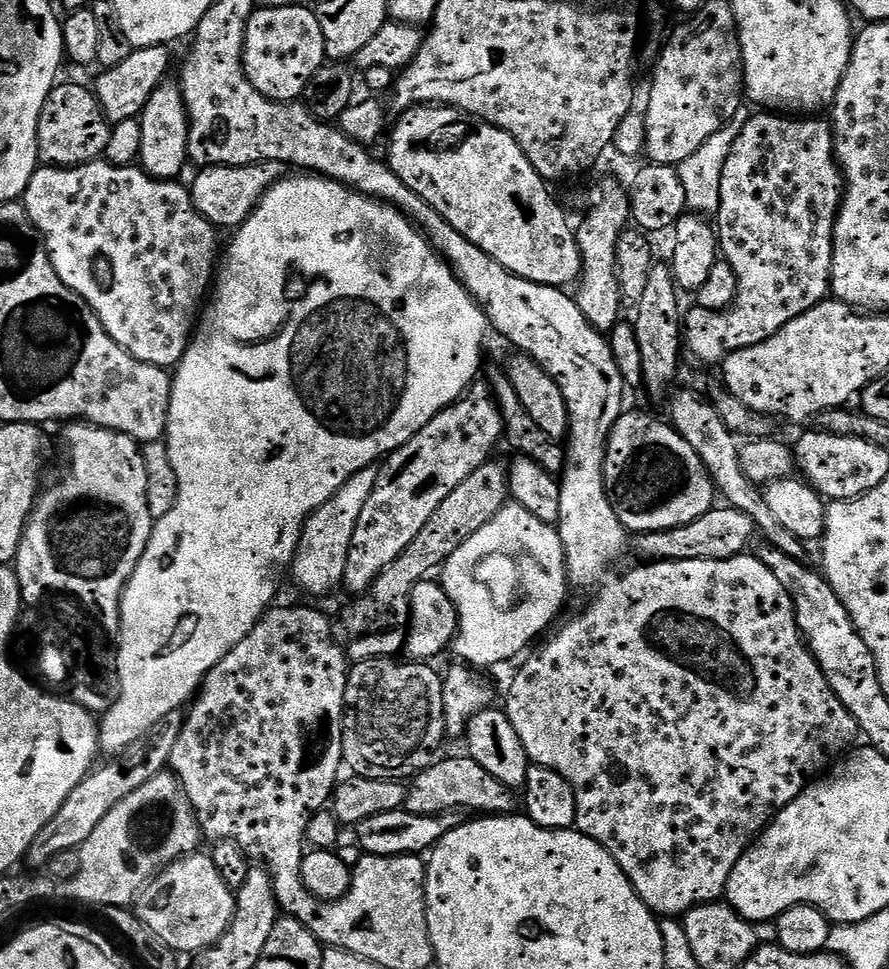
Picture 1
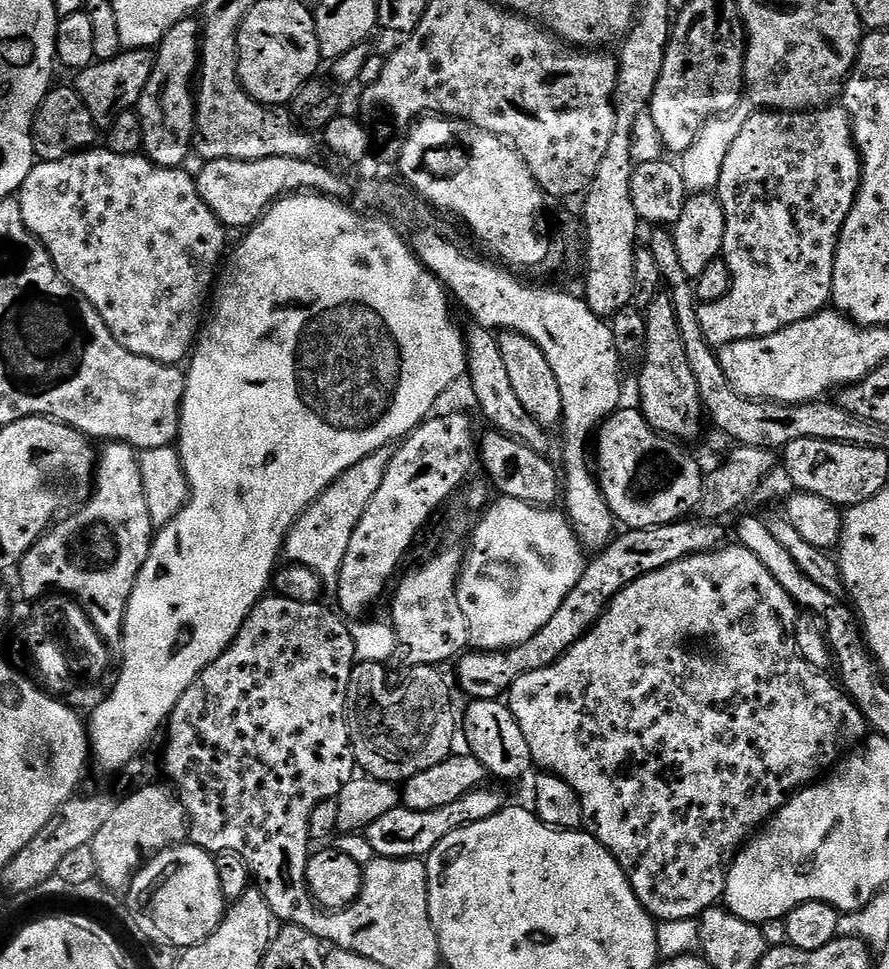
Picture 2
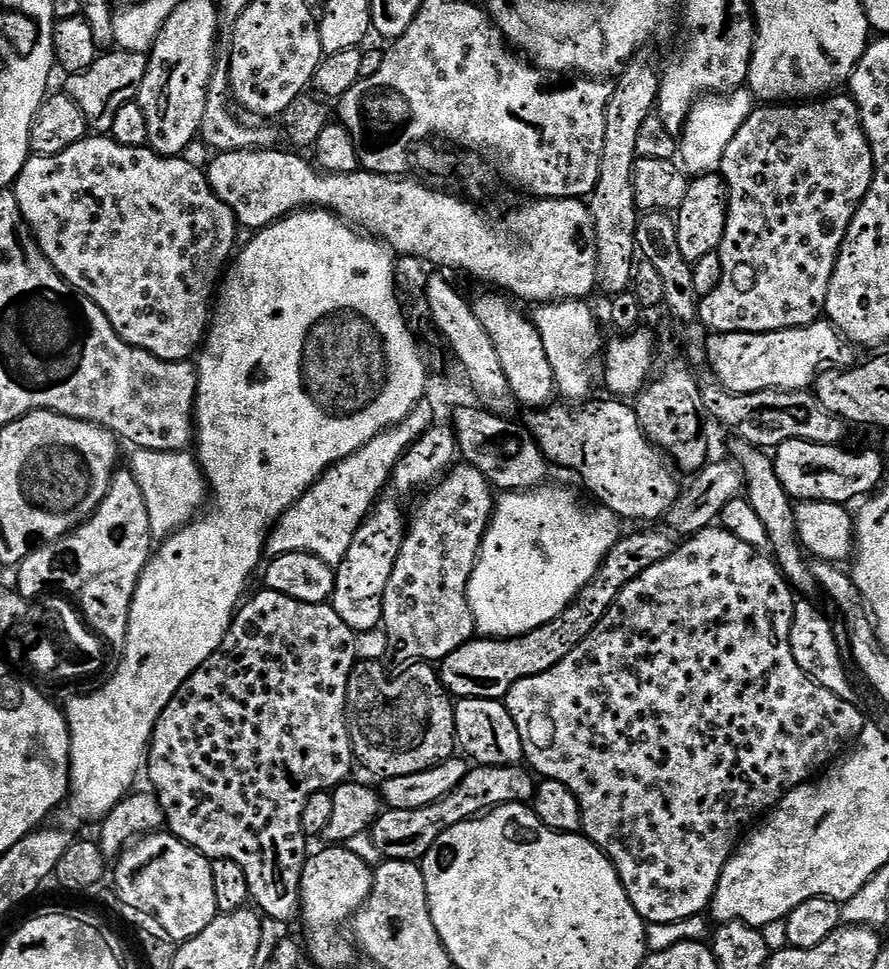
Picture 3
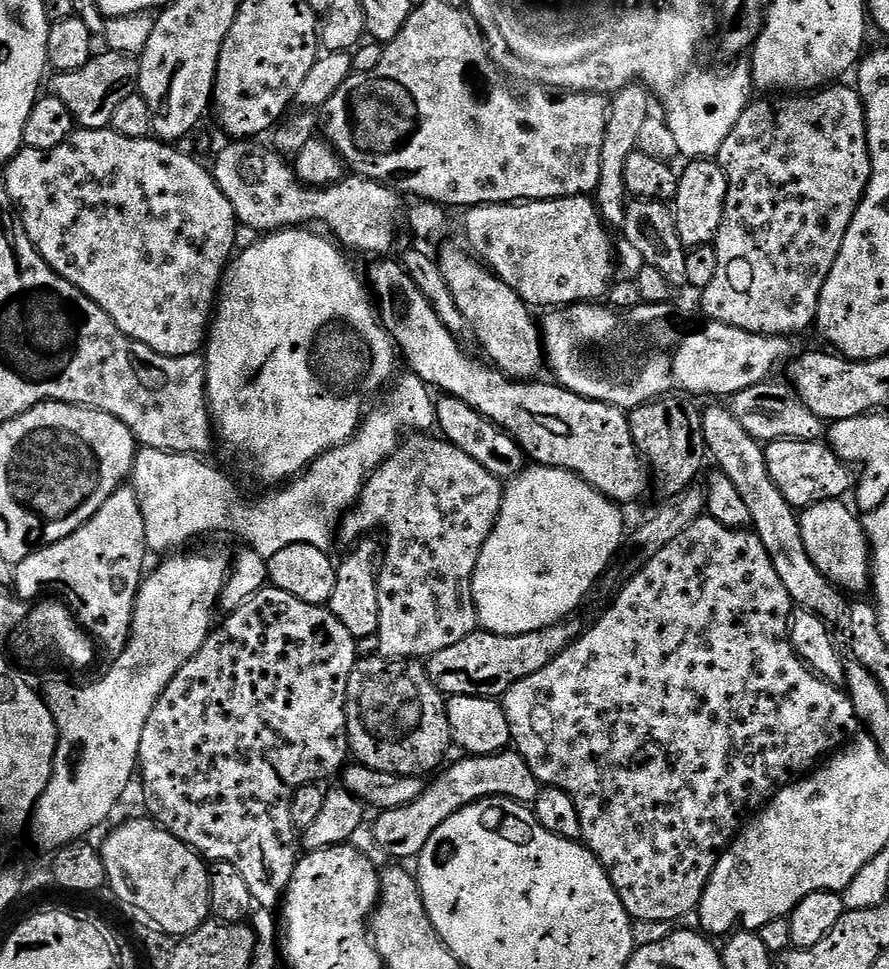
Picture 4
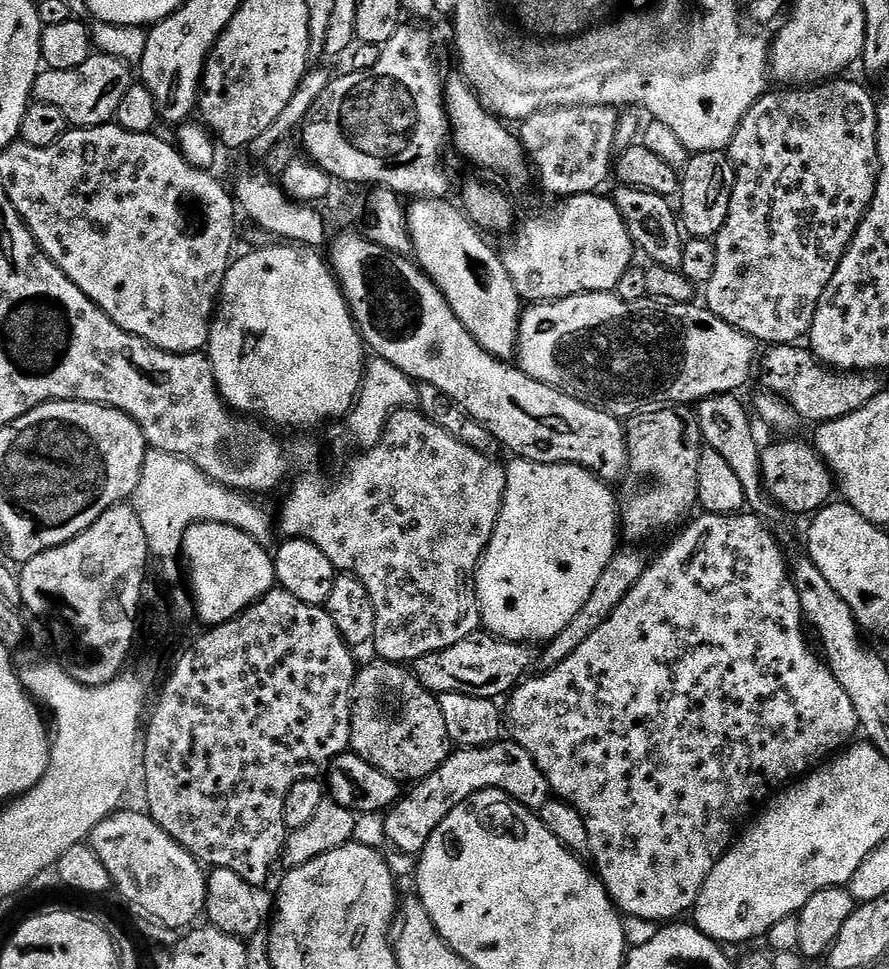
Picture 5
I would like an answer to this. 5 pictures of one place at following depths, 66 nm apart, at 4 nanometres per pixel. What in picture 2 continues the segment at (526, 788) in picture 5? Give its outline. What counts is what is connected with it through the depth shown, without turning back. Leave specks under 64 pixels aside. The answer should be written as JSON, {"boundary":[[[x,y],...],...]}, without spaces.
{"boundary":[[[477,790],[466,794],[458,798],[458,802],[450,802],[450,806],[442,806],[438,810],[415,812],[403,806],[390,810],[390,814],[382,814],[378,822],[374,822],[367,828],[368,844],[373,848],[376,856],[395,860],[427,857],[428,853],[434,850],[434,846],[438,846],[438,842],[446,838],[446,834],[464,828],[467,824],[490,818],[505,807],[506,800],[503,800],[498,793],[484,791]]]}

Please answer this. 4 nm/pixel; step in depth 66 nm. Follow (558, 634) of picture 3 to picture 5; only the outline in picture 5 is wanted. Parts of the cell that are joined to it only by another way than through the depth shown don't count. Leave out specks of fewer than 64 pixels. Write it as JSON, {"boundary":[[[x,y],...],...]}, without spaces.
{"boundary":[[[478,630],[446,650],[418,658],[414,661],[414,671],[416,677],[437,694],[457,692],[496,700],[500,696],[507,697],[529,675],[528,667],[534,664],[532,652],[529,645],[501,640],[487,630]]]}

